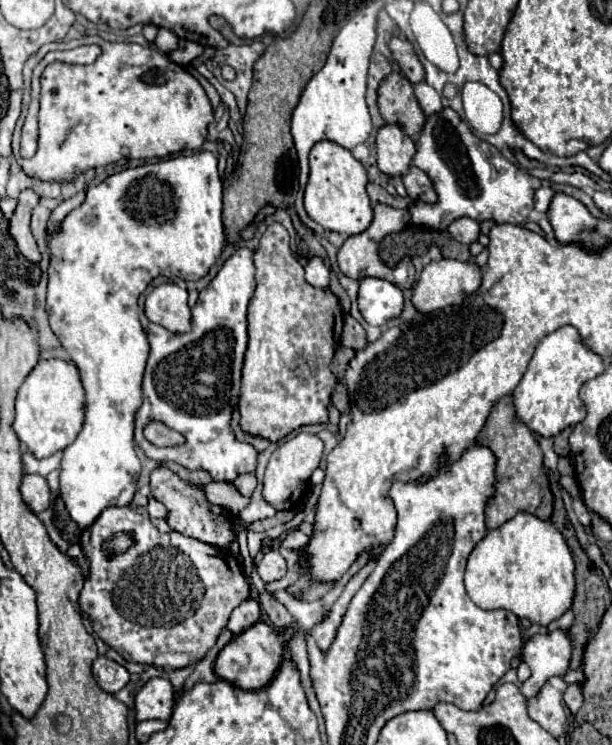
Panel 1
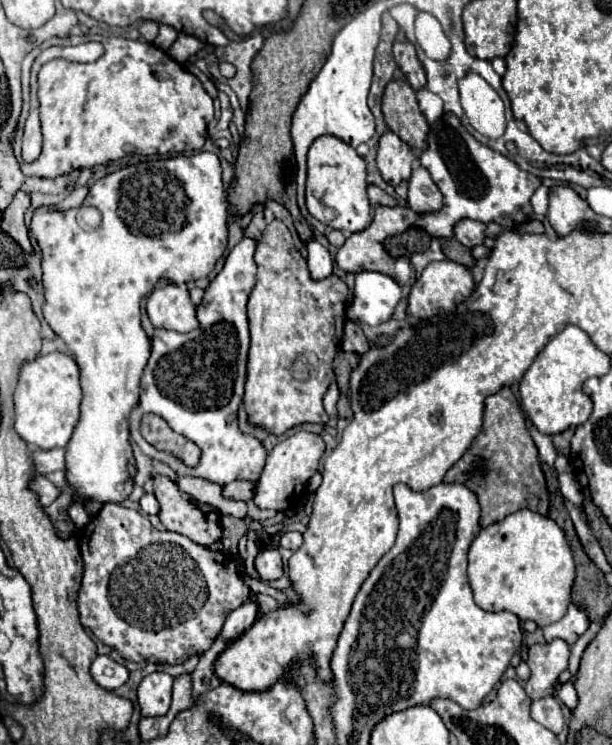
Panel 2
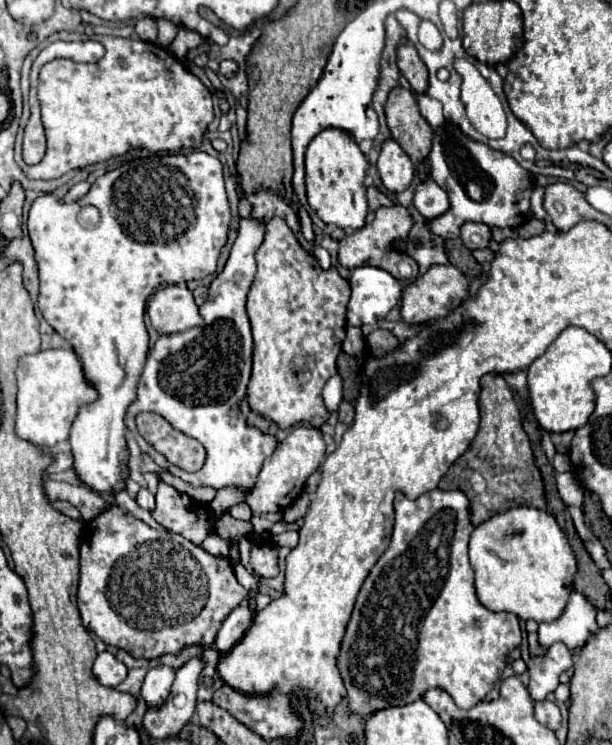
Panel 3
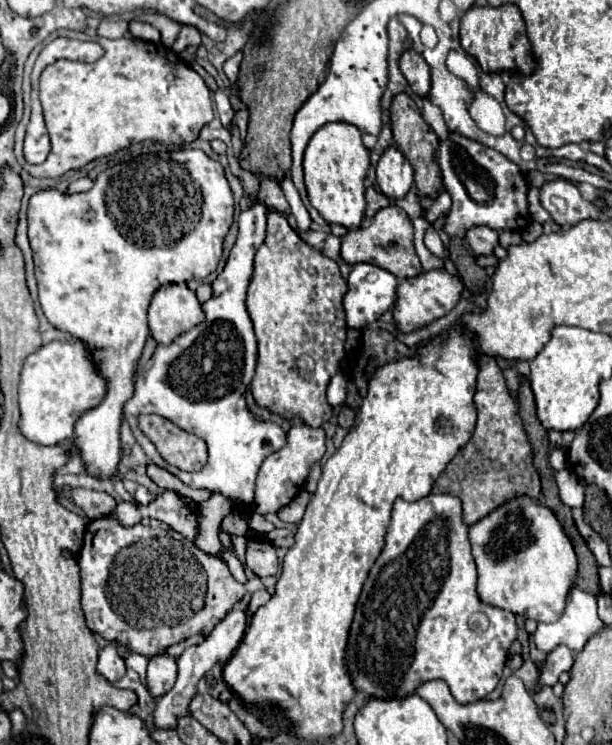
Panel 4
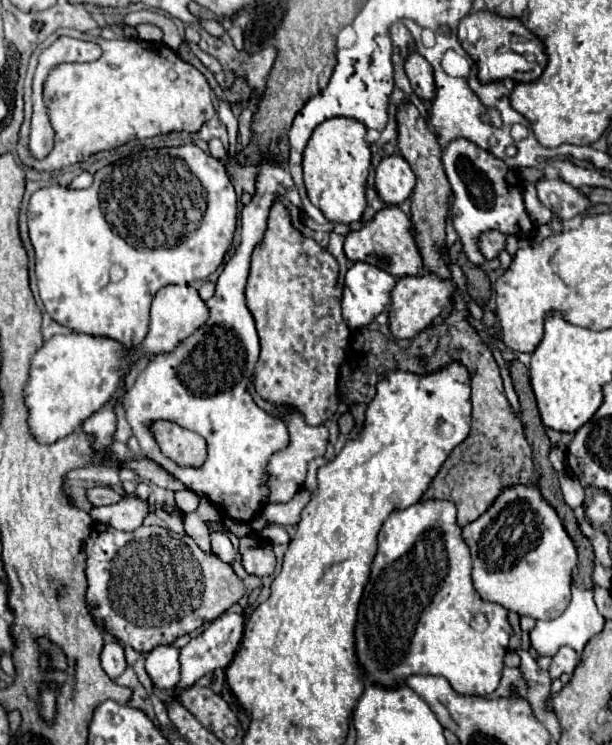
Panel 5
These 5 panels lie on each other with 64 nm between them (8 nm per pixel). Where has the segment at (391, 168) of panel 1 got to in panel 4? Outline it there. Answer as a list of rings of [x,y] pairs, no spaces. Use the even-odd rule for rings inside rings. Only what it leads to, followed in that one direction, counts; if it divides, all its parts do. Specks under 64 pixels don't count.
[[[388,148],[378,166],[376,166],[376,182],[382,194],[390,200],[400,200],[408,194],[414,184],[414,170],[410,162],[402,156],[398,148]]]

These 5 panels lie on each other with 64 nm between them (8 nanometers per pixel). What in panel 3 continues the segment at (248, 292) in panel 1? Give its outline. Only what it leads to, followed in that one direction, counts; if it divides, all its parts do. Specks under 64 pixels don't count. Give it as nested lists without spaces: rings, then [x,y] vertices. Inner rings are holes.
[[[242,218],[230,258],[224,270],[212,280],[208,300],[200,306],[204,326],[158,338],[138,382],[138,398],[128,406],[126,412],[126,426],[132,430],[140,450],[146,452],[158,466],[192,486],[210,486],[214,490],[232,486],[250,490],[256,484],[256,476],[264,458],[278,448],[276,436],[266,434],[246,422],[246,416],[238,408],[240,396],[234,394],[234,384],[248,384],[252,372],[254,340],[246,314],[246,294],[256,274],[254,252],[262,240],[262,218]],[[140,412],[156,412],[164,416],[176,430],[198,438],[198,442],[206,448],[204,468],[190,474],[170,464],[160,452],[156,452],[136,430],[134,418]]]

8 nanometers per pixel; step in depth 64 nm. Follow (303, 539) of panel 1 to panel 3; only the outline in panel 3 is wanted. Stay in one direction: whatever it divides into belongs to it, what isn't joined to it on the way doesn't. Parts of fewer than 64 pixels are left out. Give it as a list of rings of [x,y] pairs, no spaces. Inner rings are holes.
[[[288,530],[288,532],[282,532],[282,534],[274,534],[272,540],[274,540],[276,546],[288,546],[288,548],[294,548],[294,546],[298,544],[298,532]]]

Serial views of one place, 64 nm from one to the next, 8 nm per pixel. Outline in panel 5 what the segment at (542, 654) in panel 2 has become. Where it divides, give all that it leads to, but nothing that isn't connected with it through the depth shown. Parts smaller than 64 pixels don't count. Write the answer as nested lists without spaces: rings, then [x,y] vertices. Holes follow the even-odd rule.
[[[568,646],[560,648],[560,652],[552,658],[550,678],[560,678],[564,672],[566,672],[566,674],[572,674],[578,662],[580,662],[580,656],[578,656],[572,648],[568,648]]]

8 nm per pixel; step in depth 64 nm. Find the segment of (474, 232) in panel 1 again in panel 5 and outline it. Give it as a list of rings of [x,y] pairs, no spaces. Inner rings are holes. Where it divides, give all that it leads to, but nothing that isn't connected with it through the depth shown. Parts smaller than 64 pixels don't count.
[[[486,232],[480,238],[480,250],[486,256],[486,260],[494,260],[498,258],[498,254],[506,248],[506,236],[502,232]]]

